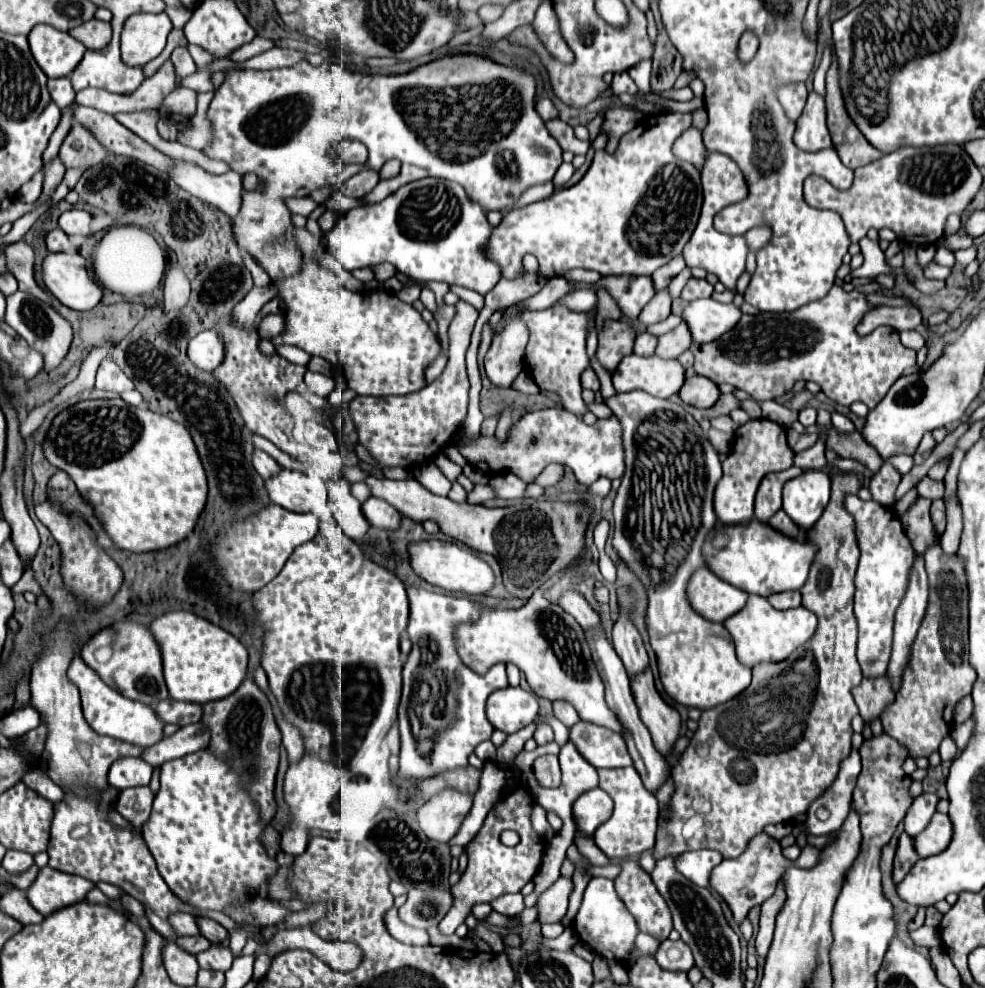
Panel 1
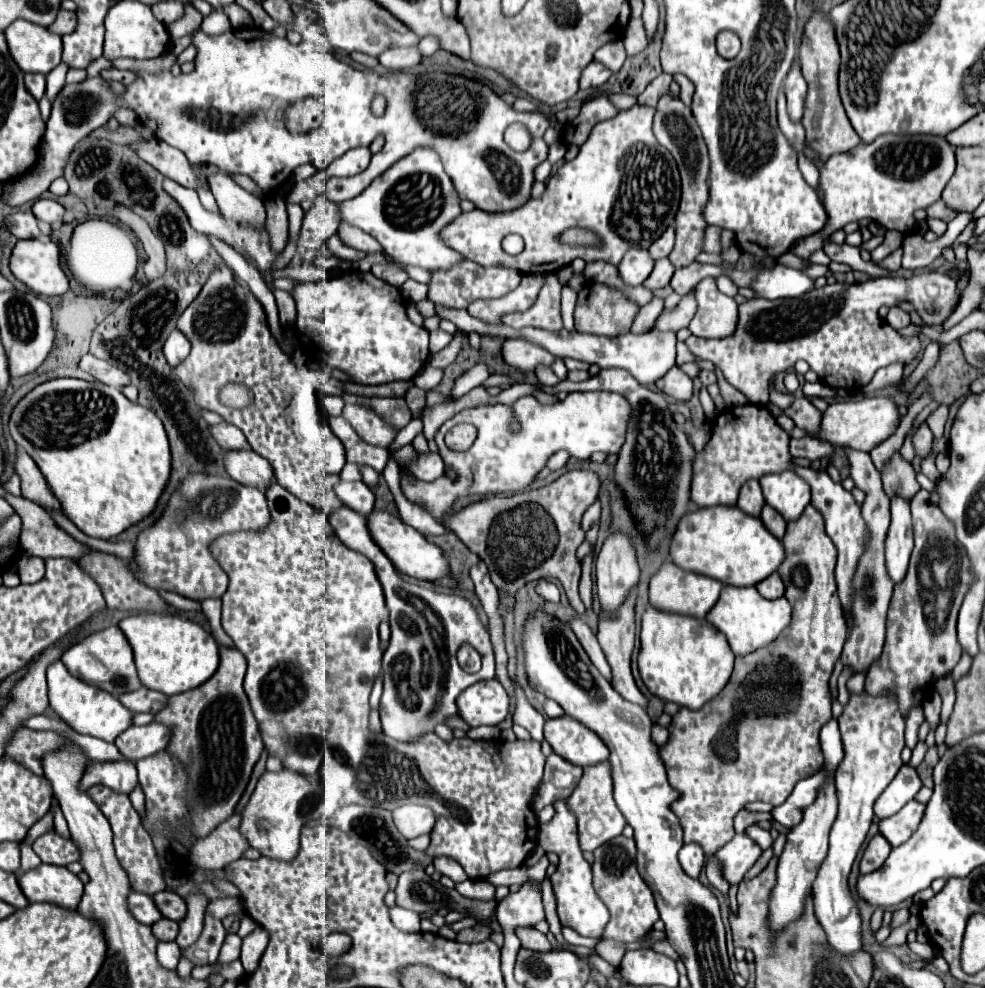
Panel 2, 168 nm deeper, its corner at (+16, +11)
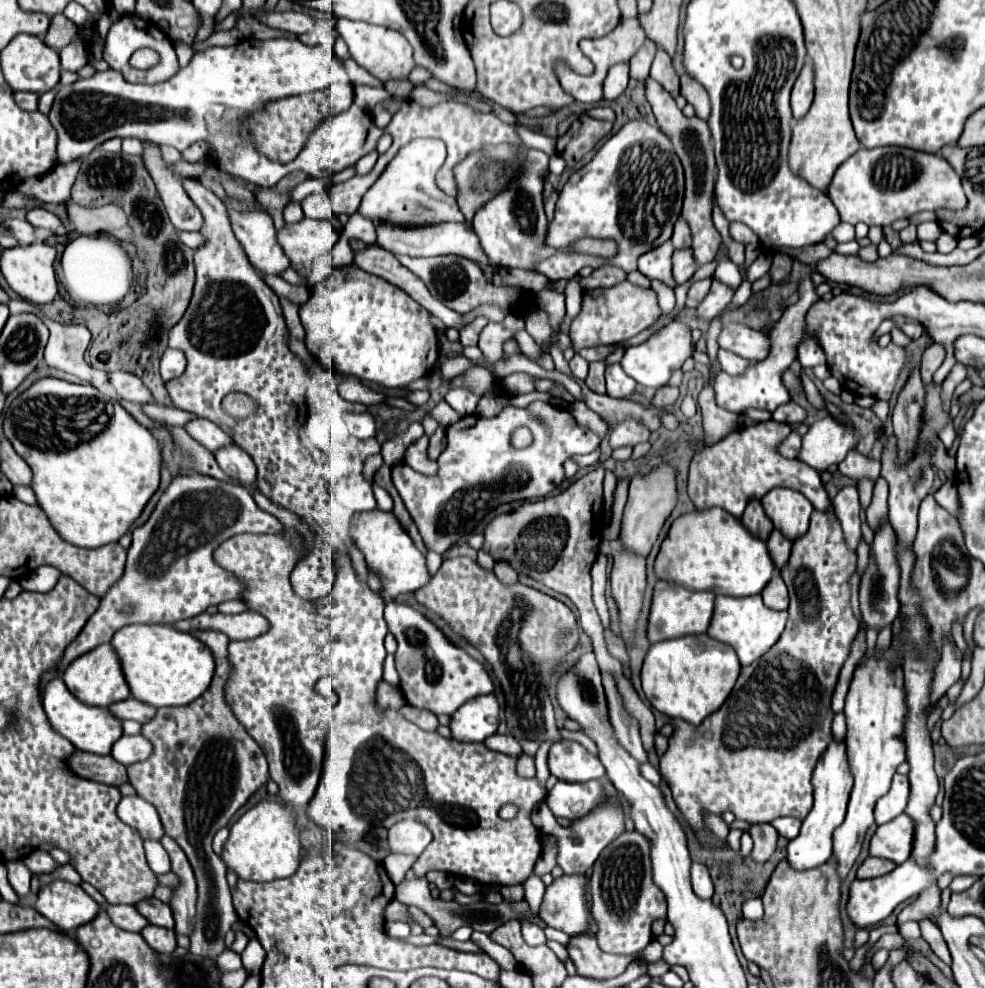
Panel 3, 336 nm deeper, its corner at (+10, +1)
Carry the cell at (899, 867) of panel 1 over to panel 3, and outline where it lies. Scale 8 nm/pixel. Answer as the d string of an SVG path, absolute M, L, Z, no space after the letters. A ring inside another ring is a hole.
M866 858L860 868L856 878L876 878L876 876L884 876L888 872L892 872L896 868L894 862L890 860L882 860L882 858Z

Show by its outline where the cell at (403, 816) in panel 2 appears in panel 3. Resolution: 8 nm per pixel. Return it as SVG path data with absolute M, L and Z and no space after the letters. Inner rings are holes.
M416 820L396 822L388 830L388 846L390 846L392 854L418 856L424 852L424 848L430 844L430 840L432 840L430 830Z

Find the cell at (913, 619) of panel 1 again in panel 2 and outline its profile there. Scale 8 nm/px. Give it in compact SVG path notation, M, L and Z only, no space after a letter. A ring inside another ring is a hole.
M892 498L892 522L884 540L884 552L886 552L886 570L894 584L904 580L912 546L914 544L912 544L908 502L902 498Z

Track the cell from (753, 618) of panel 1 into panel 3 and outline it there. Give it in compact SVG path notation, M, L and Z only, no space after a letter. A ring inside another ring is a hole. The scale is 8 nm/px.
M716 596L714 600L714 616L708 628L710 638L726 642L734 648L740 658L742 666L752 664L760 656L764 656L780 638L786 626L786 612L776 612L764 606L762 596L746 596L746 598L732 598L732 596Z

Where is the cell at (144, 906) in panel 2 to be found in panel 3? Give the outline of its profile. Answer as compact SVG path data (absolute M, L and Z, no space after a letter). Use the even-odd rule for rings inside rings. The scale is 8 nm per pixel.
M126 904L106 906L106 912L110 914L110 920L114 922L114 926L128 932L140 932L148 924L148 920L134 906L126 906Z

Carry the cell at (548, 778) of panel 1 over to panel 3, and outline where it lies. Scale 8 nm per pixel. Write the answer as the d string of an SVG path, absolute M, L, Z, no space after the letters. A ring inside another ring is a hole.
M324 676L316 682L314 688L320 694L320 706L328 706L328 726L324 770L318 790L314 794L316 800L308 806L308 814L312 820L318 820L320 826L332 830L332 834L346 834L360 824L360 818L378 828L388 828L398 820L414 818L426 824L434 836L428 848L418 856L412 866L412 872L416 876L424 876L430 870L440 870L488 886L512 886L528 880L542 852L538 830L530 822L528 812L536 802L544 800L544 790L536 778L528 780L516 774L516 758L488 750L484 744L464 744L442 738L436 732L426 732L406 720L398 710L380 712L376 702L370 704L362 720L336 724L340 708L346 708L346 704L338 698L334 690L334 680L330 676ZM508 802L520 806L520 812L512 820L502 820L498 816L498 810L502 804Z

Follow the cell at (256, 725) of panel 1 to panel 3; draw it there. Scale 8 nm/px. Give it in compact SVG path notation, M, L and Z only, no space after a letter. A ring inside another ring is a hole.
M192 630L192 634L212 650L216 662L212 684L200 698L186 706L158 708L156 716L142 724L140 730L154 748L150 758L130 764L126 770L128 782L146 802L154 804L166 834L180 844L192 864L198 882L198 902L196 926L190 934L190 952L204 958L218 958L226 950L224 934L238 920L238 914L226 884L226 866L214 854L212 838L270 776L264 752L224 700L224 684L230 676L226 662L230 638L216 630Z

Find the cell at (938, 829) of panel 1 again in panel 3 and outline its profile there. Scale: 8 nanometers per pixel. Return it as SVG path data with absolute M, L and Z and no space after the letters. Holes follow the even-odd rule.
M900 814L898 818L876 828L870 840L870 856L892 860L894 864L902 864L910 858L914 840L914 822Z

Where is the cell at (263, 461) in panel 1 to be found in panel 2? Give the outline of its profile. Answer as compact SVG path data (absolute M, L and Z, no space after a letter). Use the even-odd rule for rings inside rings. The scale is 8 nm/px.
M218 424L218 426L210 426L216 442L224 448L224 450L248 450L250 446L246 444L246 436L232 424Z

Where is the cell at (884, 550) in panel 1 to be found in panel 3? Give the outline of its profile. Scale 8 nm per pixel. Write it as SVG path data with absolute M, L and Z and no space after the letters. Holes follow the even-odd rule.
M768 420L752 428L734 430L720 442L696 452L690 462L690 478L688 478L688 496L694 502L694 506L698 510L718 506L734 514L734 518L740 518L750 500L754 498L760 500L768 490L782 486L802 492L816 510L826 510L830 506L830 498L822 486L820 474L798 460L788 460L780 456L776 450L776 446L790 432L792 428L788 424Z

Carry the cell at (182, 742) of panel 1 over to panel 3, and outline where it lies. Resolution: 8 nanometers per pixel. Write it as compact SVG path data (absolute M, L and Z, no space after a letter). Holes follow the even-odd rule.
M122 736L118 742L112 746L112 758L118 760L124 766L130 766L134 762L140 762L150 756L152 744L144 736Z

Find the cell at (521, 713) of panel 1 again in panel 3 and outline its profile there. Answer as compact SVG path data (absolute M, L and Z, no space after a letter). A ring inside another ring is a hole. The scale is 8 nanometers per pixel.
M492 694L478 696L464 706L460 706L450 716L450 732L458 742L482 742L496 734L500 724L500 706Z

